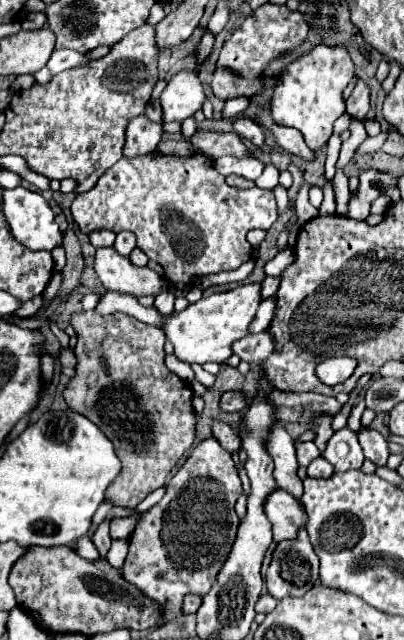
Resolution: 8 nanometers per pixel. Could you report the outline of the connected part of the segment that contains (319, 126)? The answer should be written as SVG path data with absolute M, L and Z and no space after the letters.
M315 44L309 54L293 60L285 72L275 80L273 96L271 96L271 114L279 124L297 128L311 150L319 150L327 144L333 122L345 114L345 98L343 90L355 76L355 64L343 46Z

